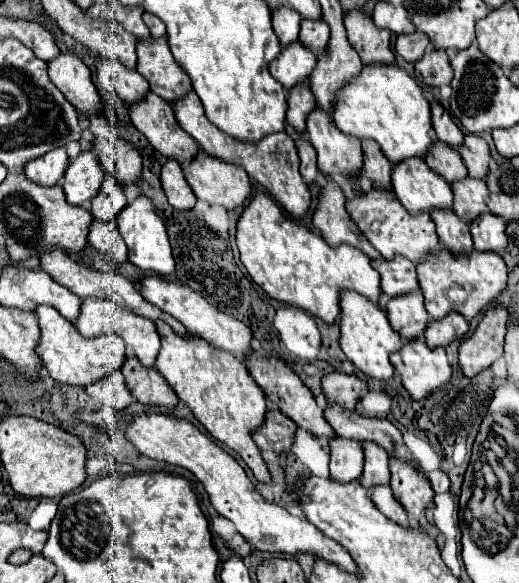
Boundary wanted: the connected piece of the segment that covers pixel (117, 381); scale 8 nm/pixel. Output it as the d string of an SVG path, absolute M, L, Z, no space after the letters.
M120 370L108 375L101 382L87 386L85 392L90 397L87 404L91 408L86 410L90 412L98 412L101 406L113 406L121 412L134 401Z

